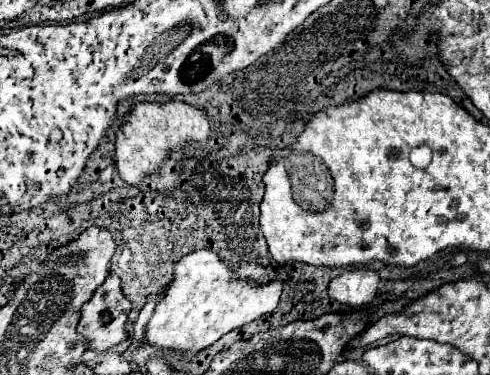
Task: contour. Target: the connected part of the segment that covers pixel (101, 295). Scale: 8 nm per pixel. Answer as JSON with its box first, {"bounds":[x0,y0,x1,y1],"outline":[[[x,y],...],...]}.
{"bounds":[78,274,130,352],"outline":[[[110,274],[106,278],[106,282],[96,290],[96,294],[92,296],[90,302],[84,304],[84,308],[80,310],[80,322],[78,322],[78,332],[86,338],[86,344],[88,344],[88,350],[94,350],[94,352],[106,352],[110,350],[112,346],[116,346],[118,342],[122,342],[126,338],[126,320],[128,320],[128,314],[130,314],[130,300],[124,298],[122,290],[120,290],[120,278],[116,274]]]}

